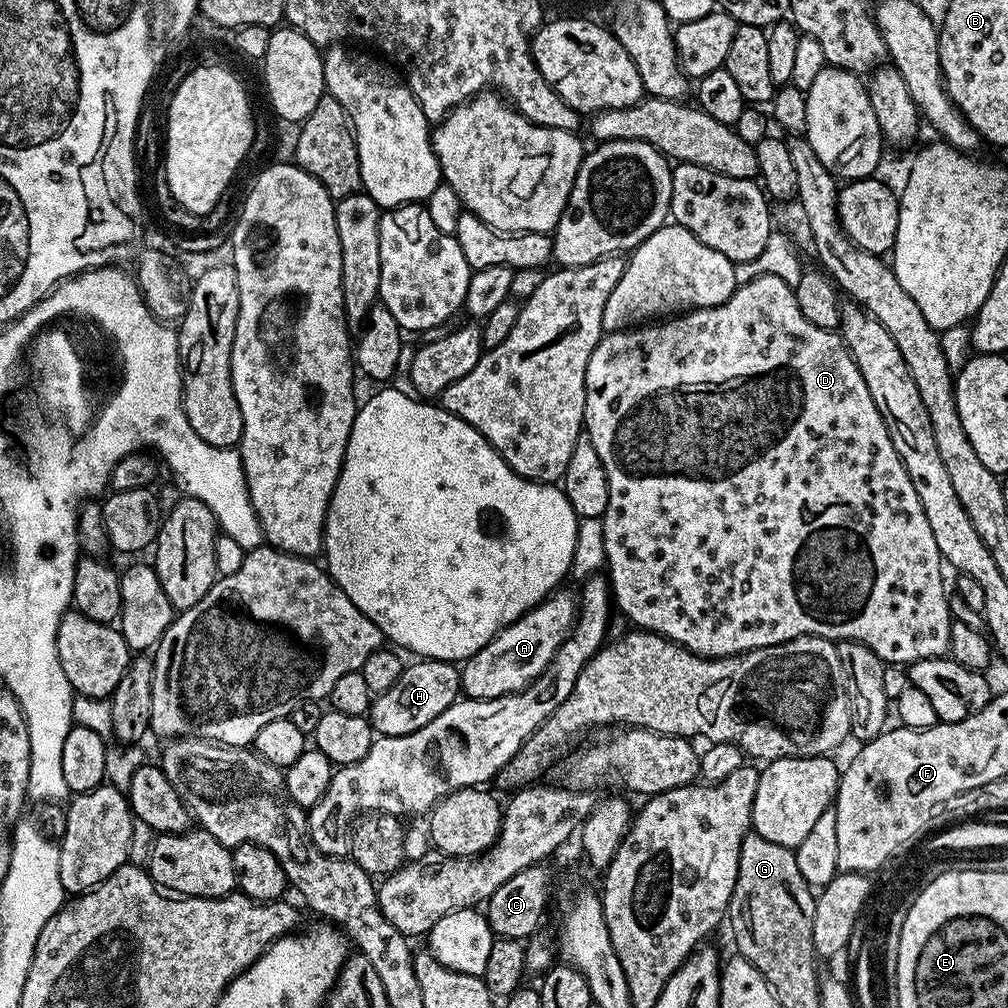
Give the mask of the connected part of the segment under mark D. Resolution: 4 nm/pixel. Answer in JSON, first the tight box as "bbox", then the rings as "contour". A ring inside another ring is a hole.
{"bbox":[584,276,952,666],"contour":[[[772,276],[754,277],[753,280],[739,285],[726,302],[713,308],[698,308],[695,312],[685,312],[678,316],[661,319],[659,322],[649,322],[643,326],[629,328],[623,332],[605,332],[598,346],[594,346],[594,354],[590,354],[590,362],[586,362],[586,406],[584,407],[584,428],[590,442],[594,442],[594,450],[598,450],[598,458],[602,458],[602,466],[606,466],[606,478],[610,482],[610,502],[606,502],[603,514],[606,574],[610,579],[610,590],[614,595],[617,609],[624,611],[628,620],[633,620],[637,629],[645,632],[657,632],[683,648],[689,648],[694,654],[715,658],[718,656],[736,656],[740,652],[749,652],[755,648],[765,648],[793,640],[799,636],[820,636],[823,640],[839,642],[856,640],[864,644],[885,665],[899,664],[907,666],[919,660],[934,660],[943,657],[950,642],[950,626],[952,611],[948,608],[949,593],[944,592],[944,572],[942,557],[938,550],[938,542],[934,542],[934,533],[930,530],[930,522],[926,518],[926,510],[922,510],[922,502],[918,502],[918,493],[914,490],[914,482],[910,482],[910,474],[906,474],[906,466],[894,450],[894,442],[890,438],[890,430],[867,389],[866,382],[855,364],[855,358],[844,345],[844,337],[839,331],[830,328],[819,328],[800,310],[796,290]]]}

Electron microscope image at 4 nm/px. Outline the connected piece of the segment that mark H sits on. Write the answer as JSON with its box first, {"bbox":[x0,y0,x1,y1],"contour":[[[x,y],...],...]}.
{"bbox":[370,658,461,736],"contour":[[[420,658],[417,664],[409,663],[402,678],[382,695],[375,697],[370,709],[370,723],[379,735],[401,736],[422,730],[426,722],[434,722],[461,695],[460,668],[450,660]]]}

